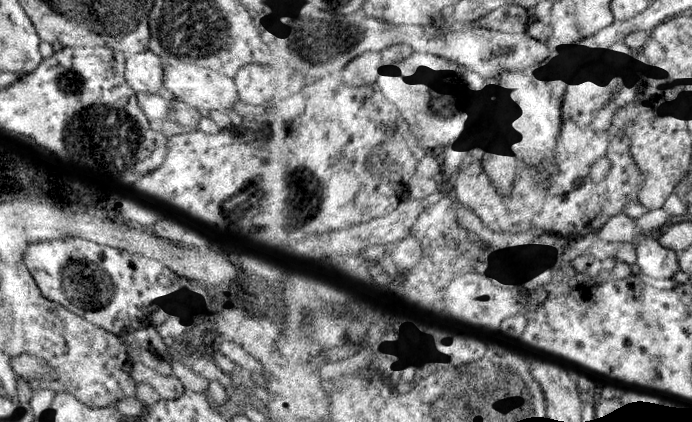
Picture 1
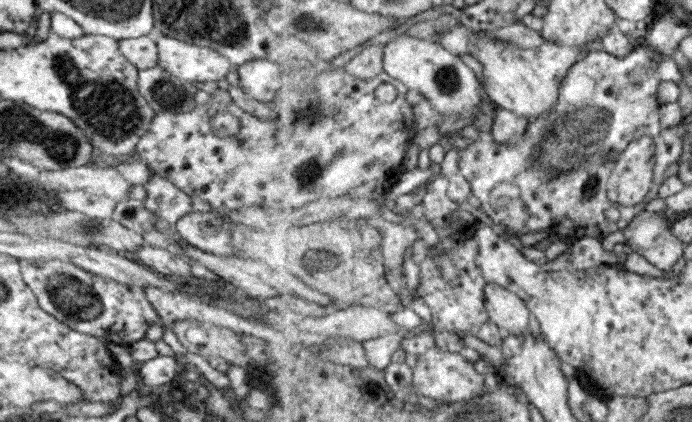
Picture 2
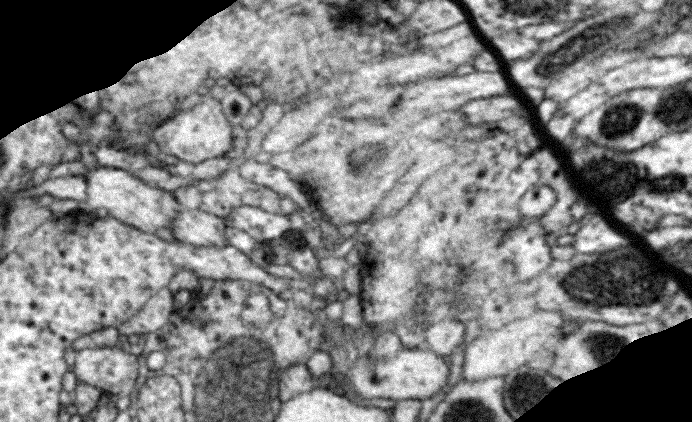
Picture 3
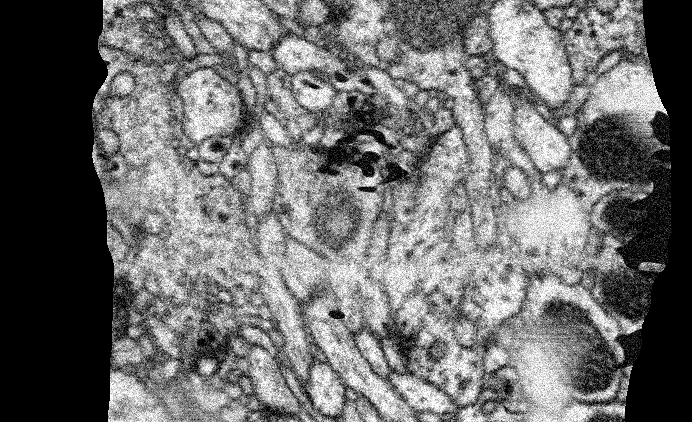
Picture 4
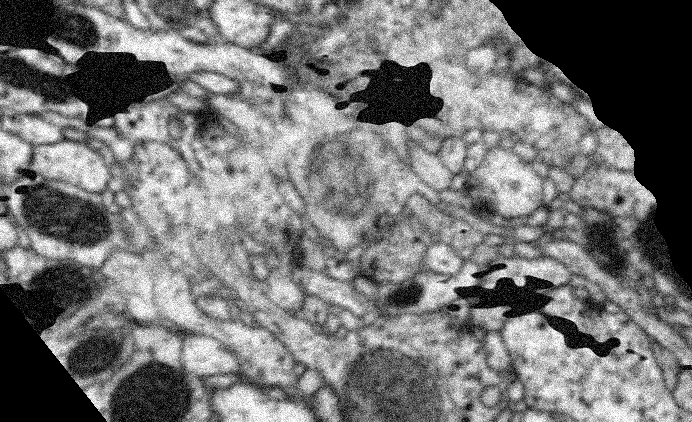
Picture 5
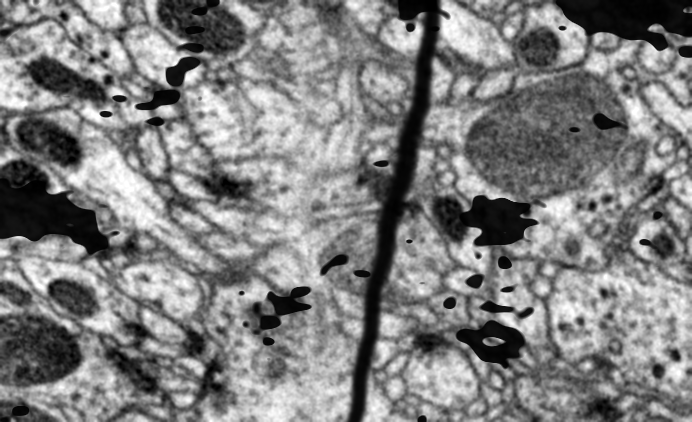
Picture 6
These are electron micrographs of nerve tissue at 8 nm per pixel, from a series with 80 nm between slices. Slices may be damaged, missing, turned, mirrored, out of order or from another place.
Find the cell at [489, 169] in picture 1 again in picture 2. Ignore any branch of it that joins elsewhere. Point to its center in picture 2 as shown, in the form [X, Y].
[509, 129]

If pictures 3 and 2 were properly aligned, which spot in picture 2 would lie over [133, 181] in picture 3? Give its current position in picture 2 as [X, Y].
[525, 376]

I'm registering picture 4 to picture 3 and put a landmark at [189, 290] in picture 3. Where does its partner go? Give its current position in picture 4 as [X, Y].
[333, 7]

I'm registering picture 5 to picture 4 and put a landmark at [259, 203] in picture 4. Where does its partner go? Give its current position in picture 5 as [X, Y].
[407, 136]

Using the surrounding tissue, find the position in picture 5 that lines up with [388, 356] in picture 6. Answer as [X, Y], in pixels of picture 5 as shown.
[461, 158]

